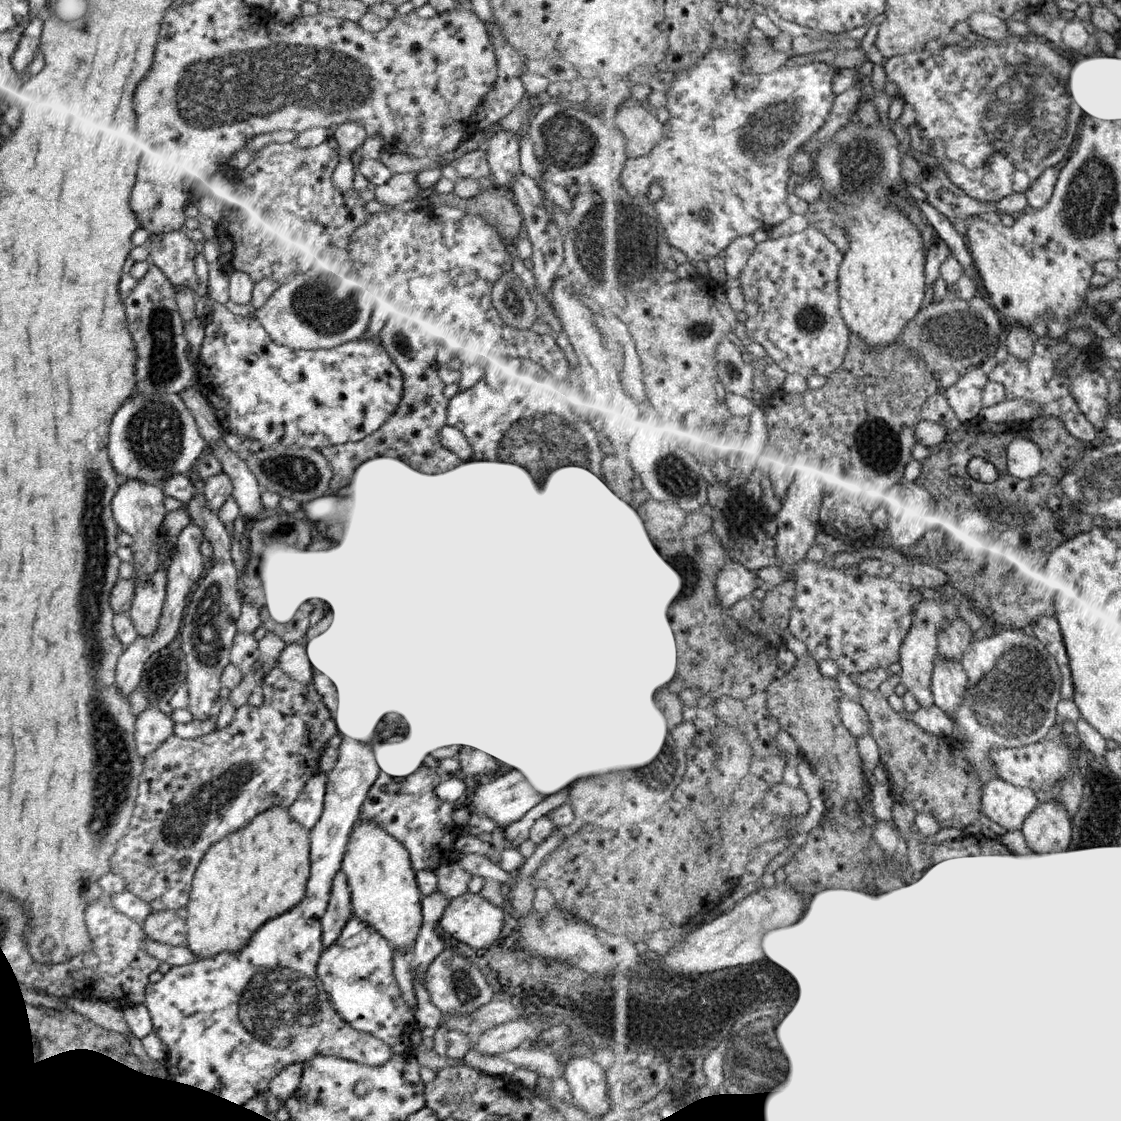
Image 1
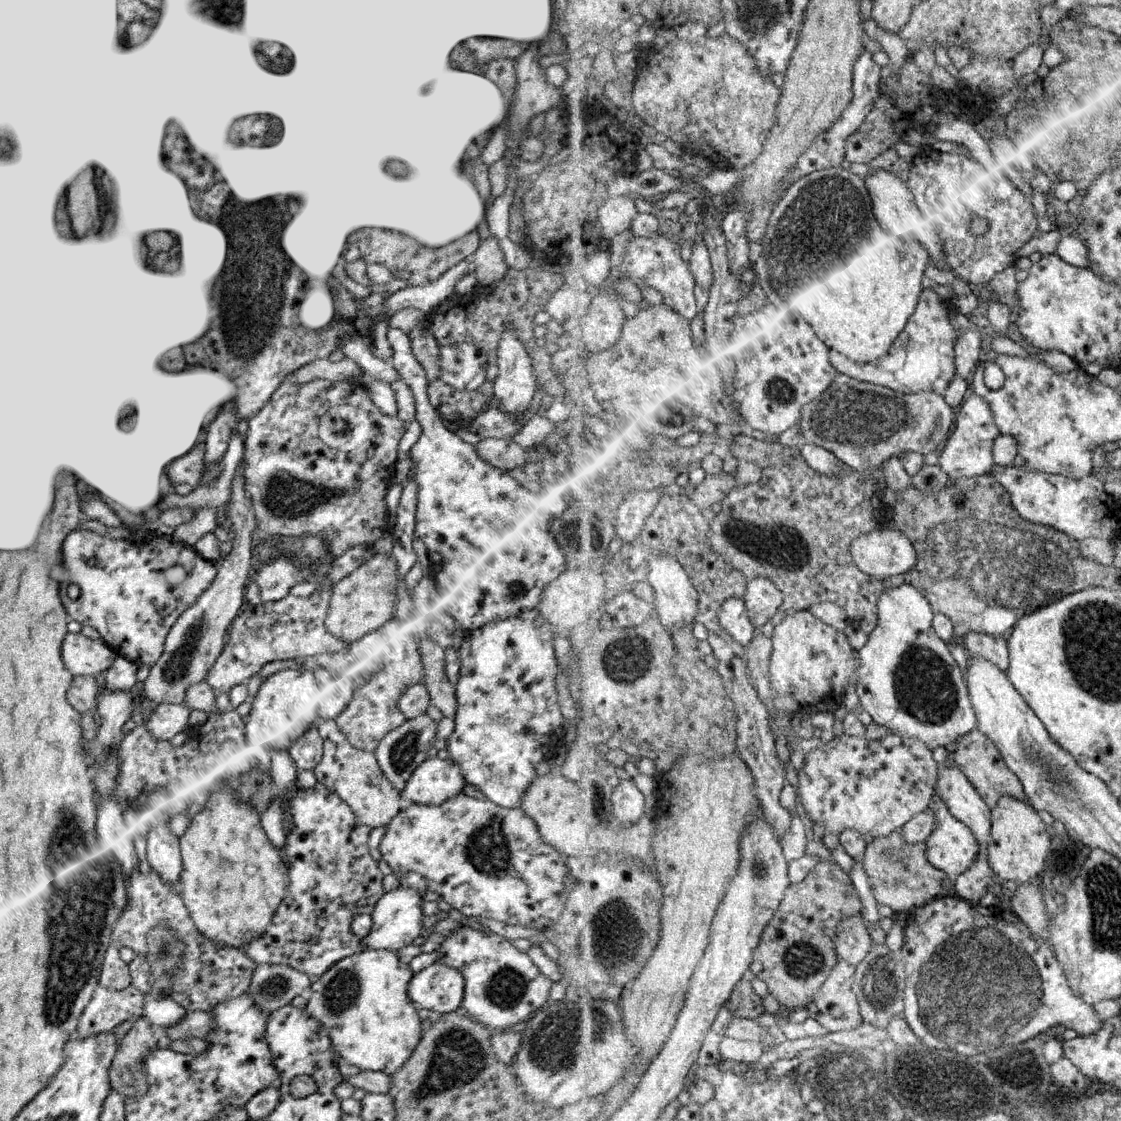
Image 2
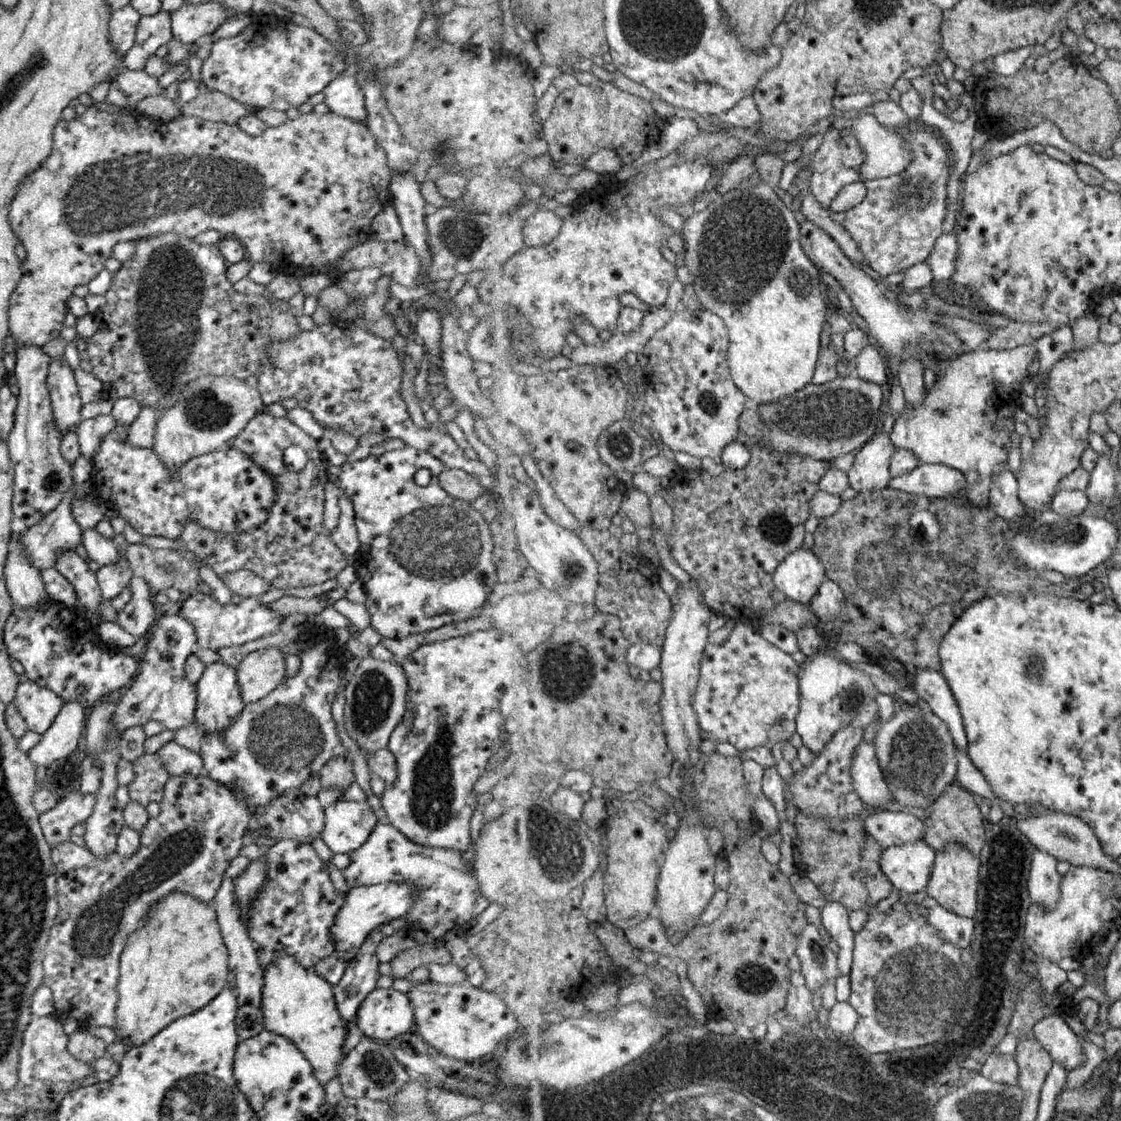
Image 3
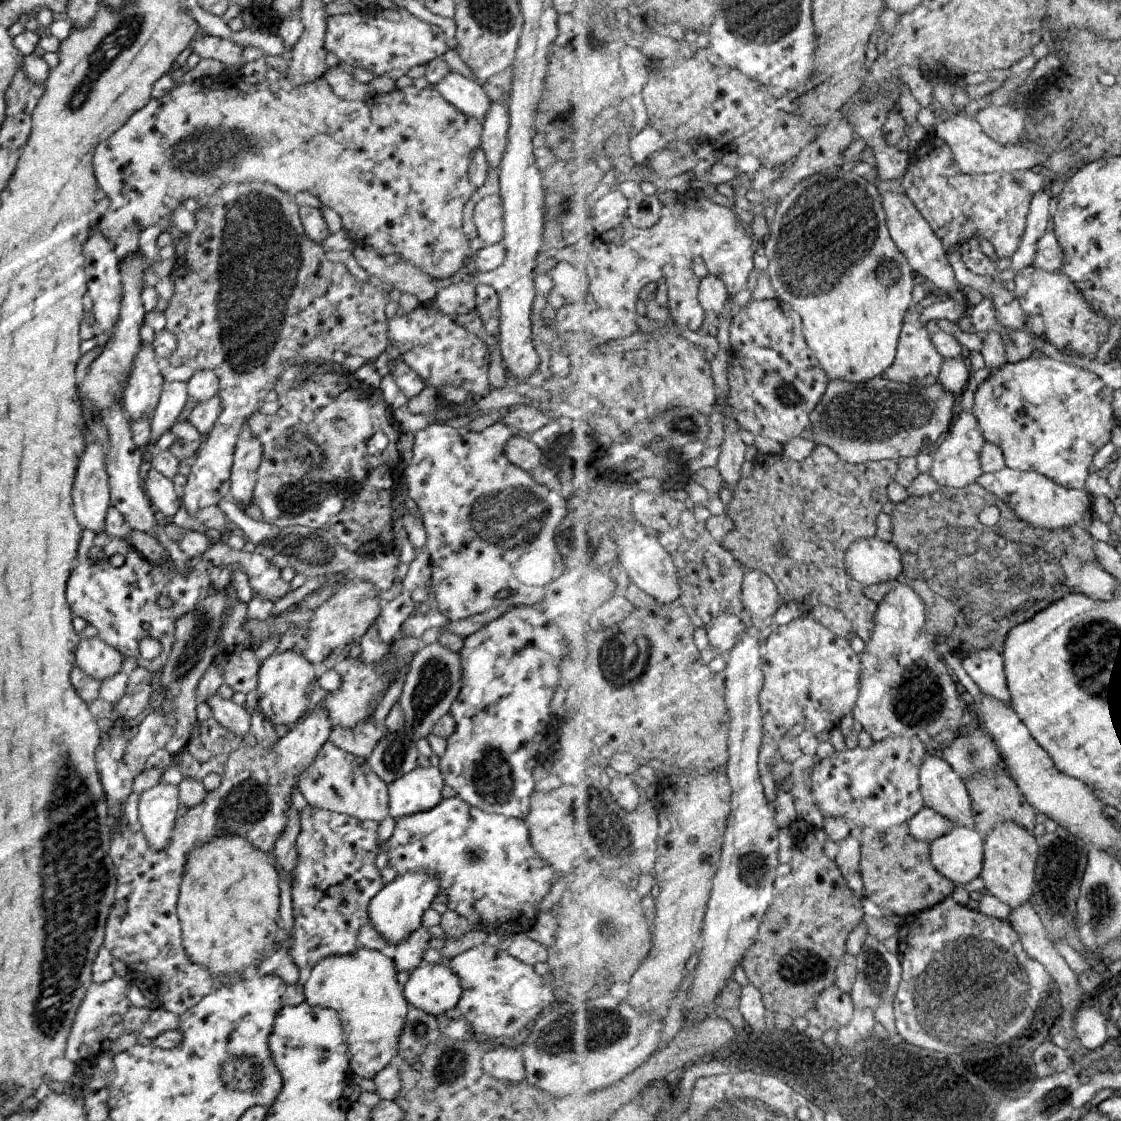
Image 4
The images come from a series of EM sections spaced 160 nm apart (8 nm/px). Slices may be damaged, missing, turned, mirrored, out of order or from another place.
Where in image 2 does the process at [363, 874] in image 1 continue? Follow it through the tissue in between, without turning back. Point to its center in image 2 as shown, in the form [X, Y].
[362, 1001]

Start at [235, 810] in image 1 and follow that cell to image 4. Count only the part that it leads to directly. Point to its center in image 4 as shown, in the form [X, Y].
[143, 930]

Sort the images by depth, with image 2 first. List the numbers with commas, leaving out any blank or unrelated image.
2, 4, 3, 1

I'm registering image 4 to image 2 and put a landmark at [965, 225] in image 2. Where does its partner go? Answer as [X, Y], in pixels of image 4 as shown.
[960, 229]

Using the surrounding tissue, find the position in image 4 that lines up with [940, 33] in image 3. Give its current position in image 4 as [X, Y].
[1036, 33]

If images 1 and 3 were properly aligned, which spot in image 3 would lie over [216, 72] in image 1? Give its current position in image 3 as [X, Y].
[97, 183]

